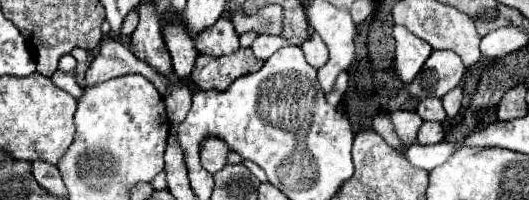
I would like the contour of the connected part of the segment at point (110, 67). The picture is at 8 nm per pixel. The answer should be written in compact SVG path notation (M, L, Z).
M106 36L100 42L100 50L94 54L94 60L86 72L86 84L100 84L124 74L144 74L160 94L164 94L168 88L166 78L156 74L154 68L150 68L146 62L134 58L134 54L122 42Z

